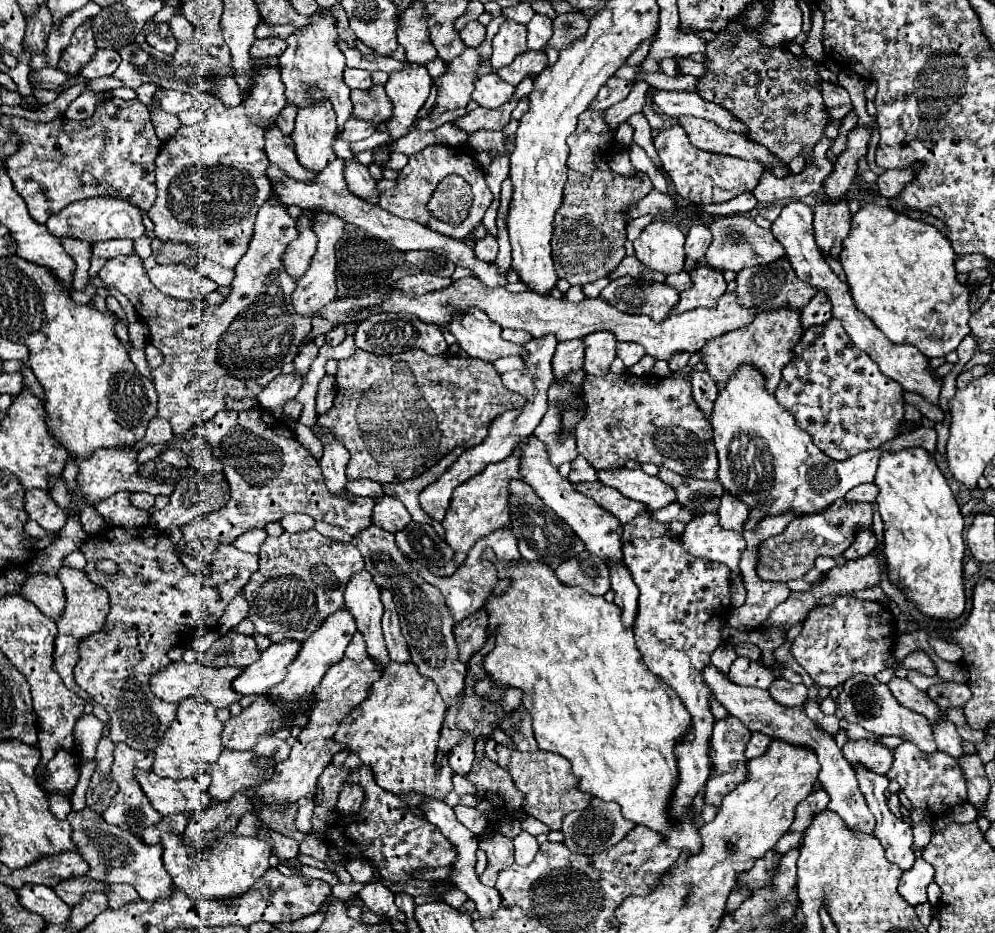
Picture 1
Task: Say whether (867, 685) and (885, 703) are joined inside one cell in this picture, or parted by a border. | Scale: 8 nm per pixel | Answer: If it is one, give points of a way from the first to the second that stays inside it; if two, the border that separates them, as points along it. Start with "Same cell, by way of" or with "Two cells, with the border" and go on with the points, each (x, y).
Same cell, by way of (872, 700)

